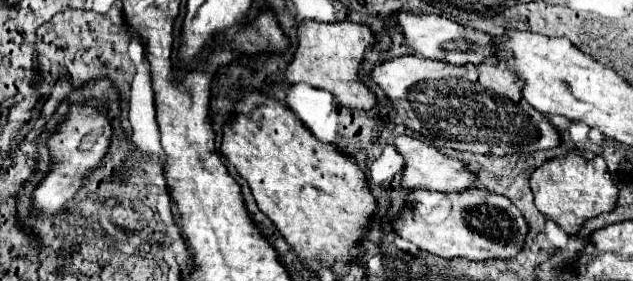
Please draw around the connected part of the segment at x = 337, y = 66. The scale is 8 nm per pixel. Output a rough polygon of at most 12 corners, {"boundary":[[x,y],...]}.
{"boundary":[[299,22],[291,84],[369,110],[357,78],[373,32],[355,22]]}

